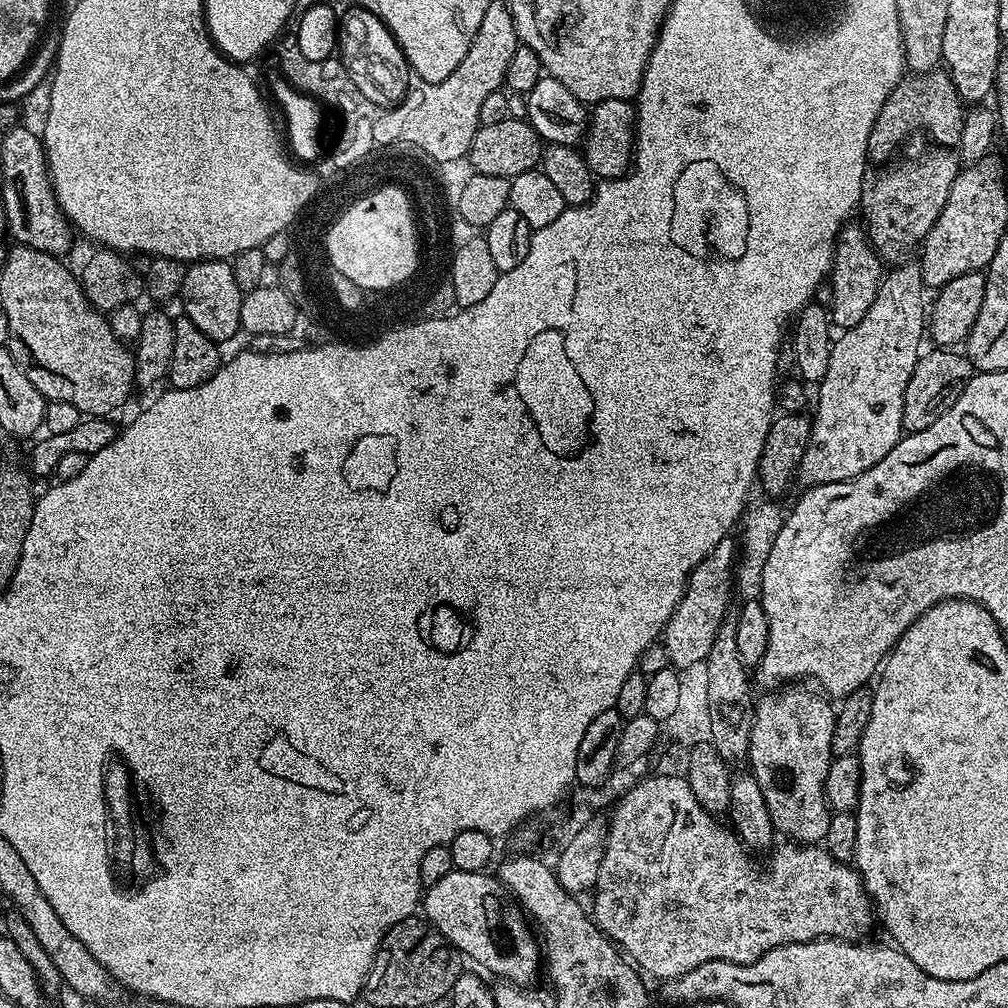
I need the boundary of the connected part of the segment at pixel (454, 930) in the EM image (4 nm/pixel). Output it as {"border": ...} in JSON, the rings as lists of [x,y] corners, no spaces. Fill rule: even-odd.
{"border":[[[452,871],[446,874],[446,878],[438,882],[427,885],[422,896],[422,916],[432,927],[436,928],[445,936],[454,947],[458,949],[461,957],[473,960],[476,964],[481,964],[485,968],[485,973],[493,972],[500,976],[501,981],[517,986],[532,986],[536,980],[536,975],[542,972],[542,944],[537,933],[530,927],[526,919],[526,913],[519,904],[496,897],[498,880],[495,875],[488,876],[487,871],[483,872],[458,872]]]}

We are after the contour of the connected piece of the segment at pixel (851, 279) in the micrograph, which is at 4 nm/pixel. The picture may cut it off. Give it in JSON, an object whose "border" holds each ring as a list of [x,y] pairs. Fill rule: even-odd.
{"border":[[[845,226],[840,232],[840,237],[836,239],[836,257],[832,260],[830,273],[831,323],[840,330],[853,328],[858,322],[862,322],[862,318],[866,318],[866,310],[870,310],[882,279],[882,261],[876,255],[876,249],[868,243],[865,229],[860,226],[852,227]]]}

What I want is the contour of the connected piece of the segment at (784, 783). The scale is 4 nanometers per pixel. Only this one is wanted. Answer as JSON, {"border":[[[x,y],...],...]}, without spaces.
{"border":[[[784,686],[755,701],[756,725],[750,734],[747,763],[752,764],[750,775],[758,782],[762,798],[766,798],[766,810],[770,810],[772,815],[773,829],[789,841],[816,846],[823,841],[826,830],[830,830],[830,809],[824,799],[824,783],[834,759],[832,739],[836,708],[828,705],[829,701],[819,691],[811,692],[800,687],[804,686]]]}

